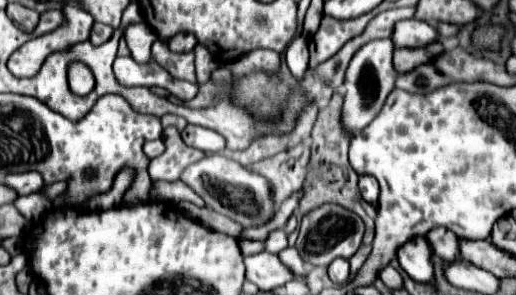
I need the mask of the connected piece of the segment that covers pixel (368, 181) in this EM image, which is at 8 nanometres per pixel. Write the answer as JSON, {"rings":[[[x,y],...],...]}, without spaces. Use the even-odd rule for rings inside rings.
{"rings":[[[360,176],[358,178],[358,186],[360,186],[362,200],[366,200],[368,204],[372,204],[372,202],[378,200],[380,188],[378,188],[378,182],[374,180],[374,176]]]}

